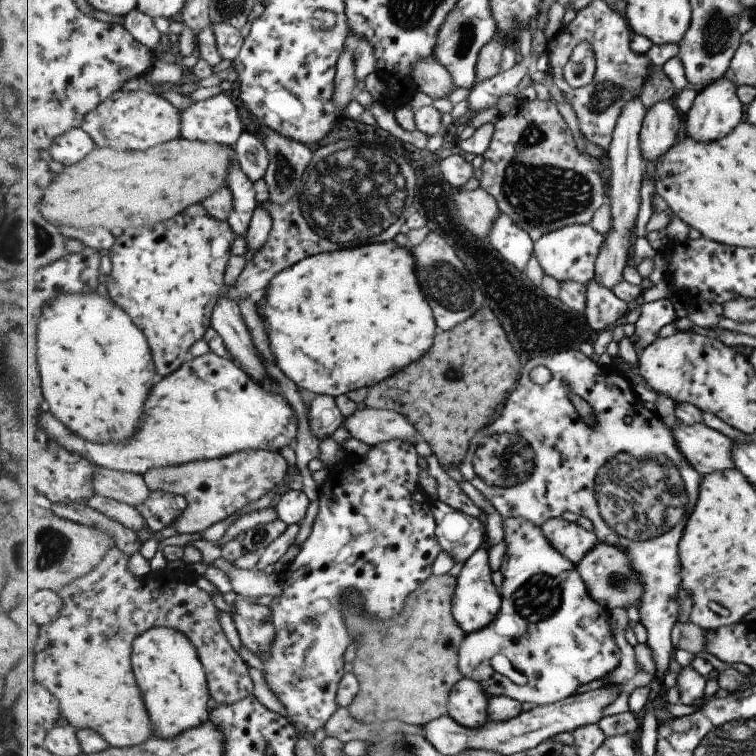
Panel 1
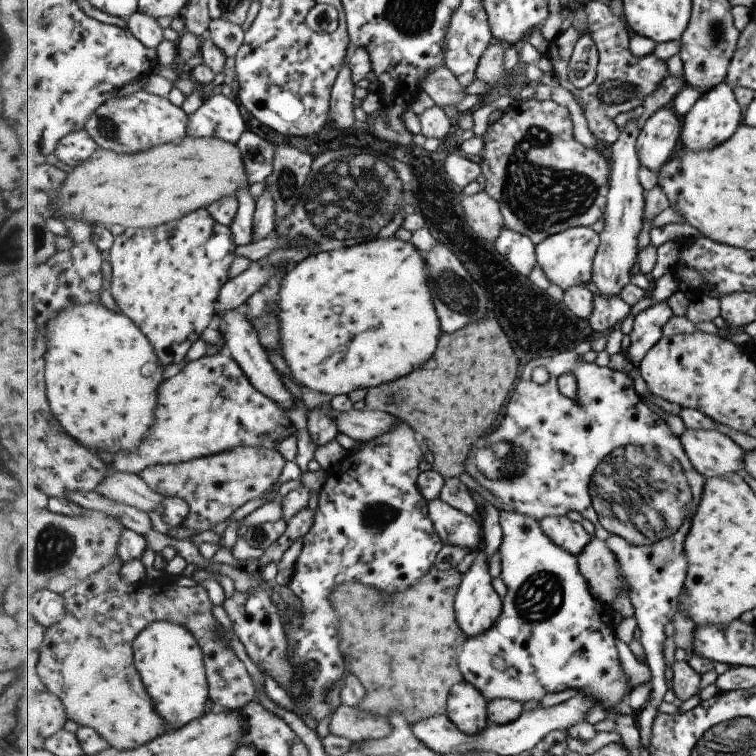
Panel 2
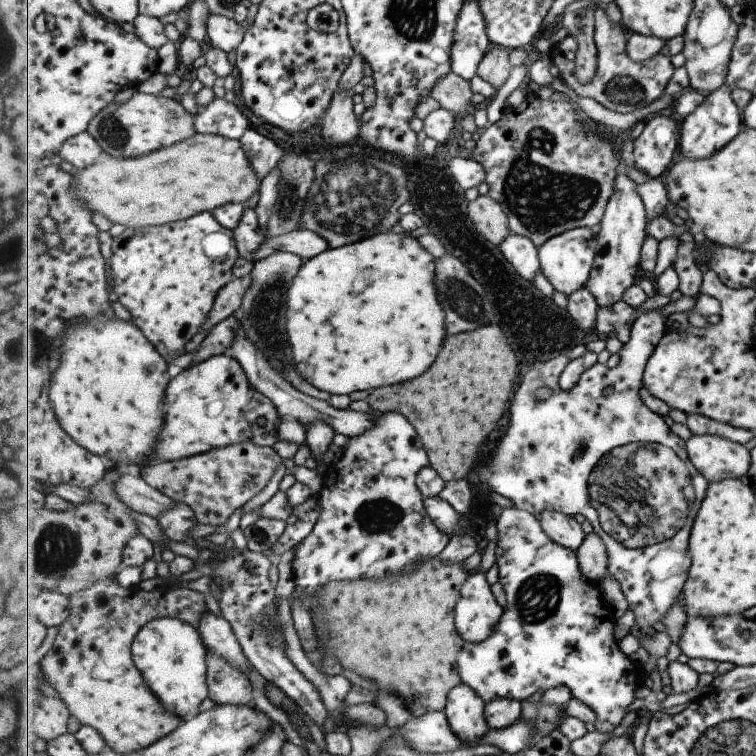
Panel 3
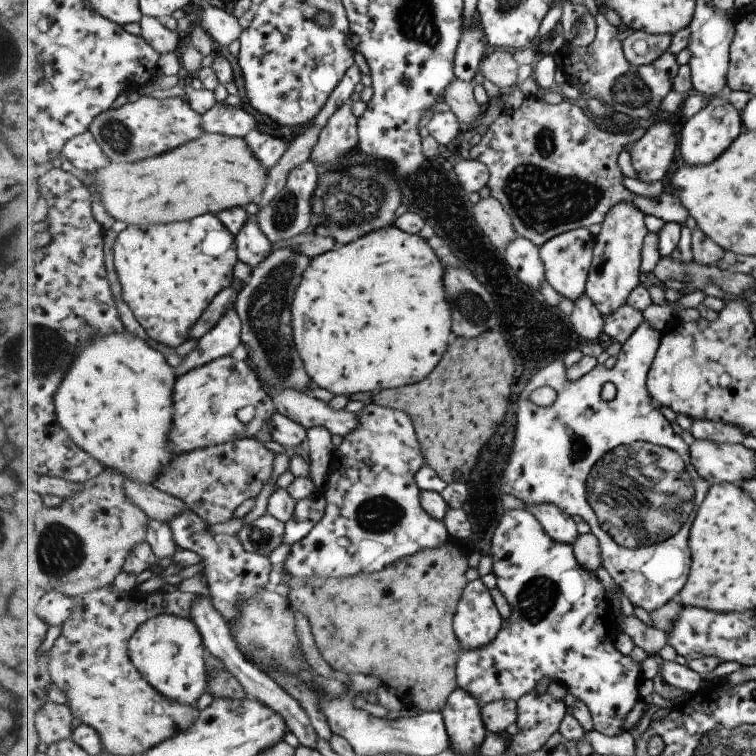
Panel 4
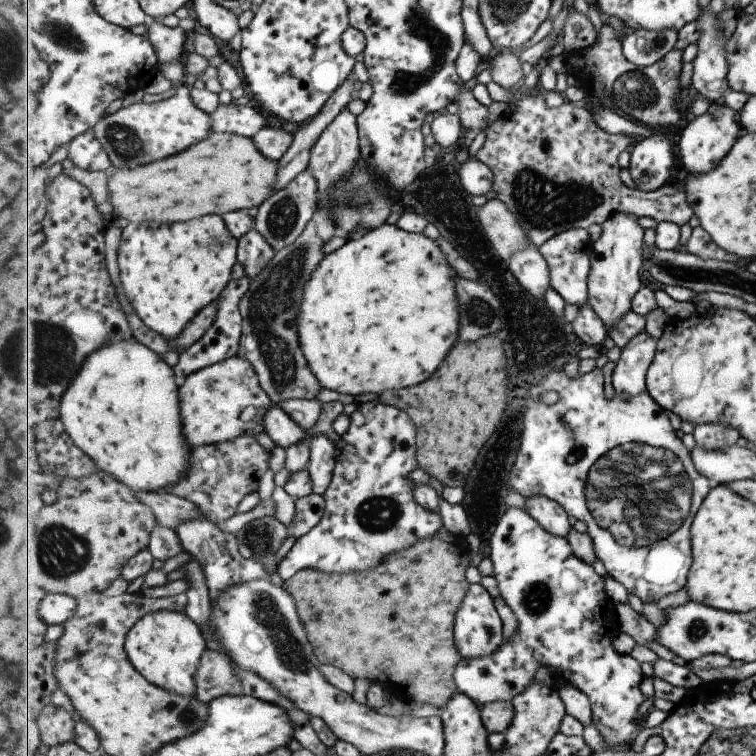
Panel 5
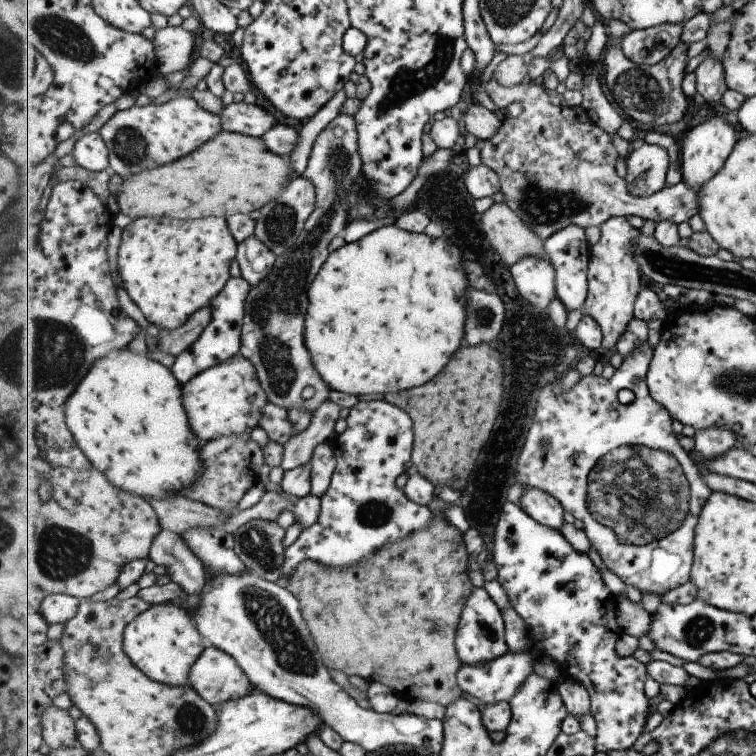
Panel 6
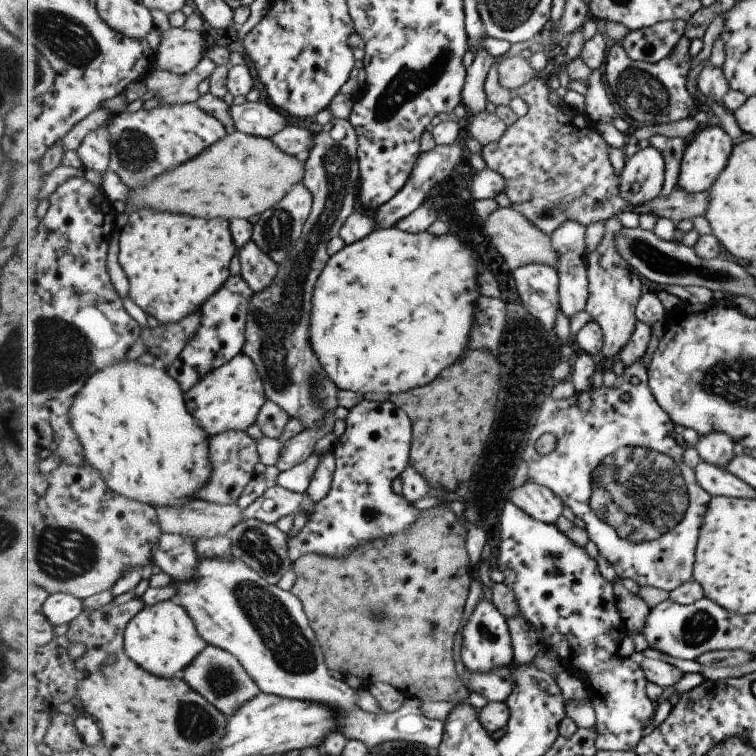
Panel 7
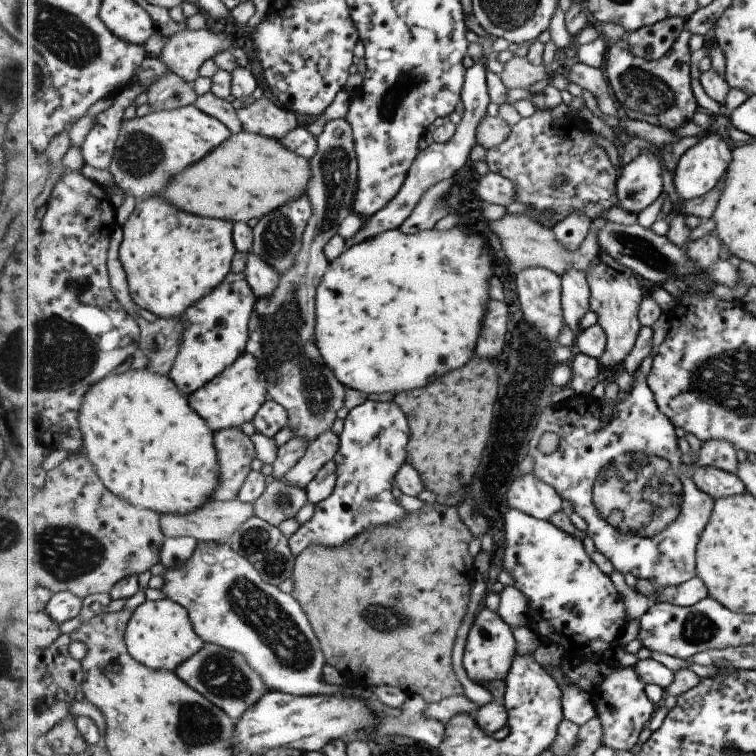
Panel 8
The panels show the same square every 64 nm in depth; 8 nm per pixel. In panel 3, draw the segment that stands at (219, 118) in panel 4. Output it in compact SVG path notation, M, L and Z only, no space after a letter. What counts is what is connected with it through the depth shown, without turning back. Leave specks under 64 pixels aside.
M216 98L195 115L197 133L225 136L233 140L240 138L249 130L249 120L243 112L225 98Z

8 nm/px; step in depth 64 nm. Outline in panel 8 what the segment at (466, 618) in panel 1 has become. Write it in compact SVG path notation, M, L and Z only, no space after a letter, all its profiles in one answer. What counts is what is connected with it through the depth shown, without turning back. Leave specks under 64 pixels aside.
M485 607L471 624L463 652L463 666L468 678L483 687L495 680L505 680L513 666L517 647L515 644L517 642L511 626L501 618L500 613Z

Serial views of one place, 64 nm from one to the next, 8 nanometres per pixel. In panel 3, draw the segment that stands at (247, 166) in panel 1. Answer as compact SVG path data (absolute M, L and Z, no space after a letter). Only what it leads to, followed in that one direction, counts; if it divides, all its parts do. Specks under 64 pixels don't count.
M254 129L247 130L240 140L248 153L249 162L257 172L257 178L265 180L279 164L285 151L272 139L262 136L261 132Z

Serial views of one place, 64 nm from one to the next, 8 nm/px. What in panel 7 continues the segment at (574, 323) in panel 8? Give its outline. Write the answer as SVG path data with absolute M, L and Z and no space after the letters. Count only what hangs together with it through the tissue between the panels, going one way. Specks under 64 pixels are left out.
M567 220L563 226L557 228L551 235L553 248L559 252L560 273L560 302L561 309L567 318L575 316L577 312L585 311L590 295L590 284L588 279L588 256L587 256L587 237L589 228L583 226L577 220Z

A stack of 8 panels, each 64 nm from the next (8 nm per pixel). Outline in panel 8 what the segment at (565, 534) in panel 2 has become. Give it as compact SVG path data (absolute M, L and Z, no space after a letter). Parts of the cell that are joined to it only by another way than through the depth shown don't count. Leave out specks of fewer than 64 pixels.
M532 471L526 474L519 474L513 480L511 486L509 486L506 495L508 496L510 508L522 510L523 512L529 513L529 516L534 516L538 519L551 521L553 514L557 514L563 508L563 500L560 493L550 484L543 482L541 478L537 478Z

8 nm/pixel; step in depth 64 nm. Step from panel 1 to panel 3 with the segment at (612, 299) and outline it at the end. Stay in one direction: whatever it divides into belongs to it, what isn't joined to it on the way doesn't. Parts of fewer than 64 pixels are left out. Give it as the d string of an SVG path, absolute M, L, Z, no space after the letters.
M625 301L617 302L611 308L599 308L595 328L599 333L615 336L624 346L631 338L633 323L639 315L640 312Z

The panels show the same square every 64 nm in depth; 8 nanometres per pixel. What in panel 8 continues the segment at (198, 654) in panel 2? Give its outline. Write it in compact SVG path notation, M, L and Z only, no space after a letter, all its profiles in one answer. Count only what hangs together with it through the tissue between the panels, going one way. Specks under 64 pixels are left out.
M169 598L145 600L135 608L126 628L125 642L131 656L142 665L171 672L175 672L183 662L187 662L205 646L205 641L193 626L188 609Z

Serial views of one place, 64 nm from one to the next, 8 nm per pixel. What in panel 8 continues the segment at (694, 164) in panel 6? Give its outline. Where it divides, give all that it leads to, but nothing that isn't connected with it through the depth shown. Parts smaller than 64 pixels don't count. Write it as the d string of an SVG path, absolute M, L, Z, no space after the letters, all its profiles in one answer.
M717 132L704 133L697 146L687 150L680 158L671 186L678 192L682 201L701 198L701 196L709 194L724 178L732 160L733 152L729 148L726 138Z

